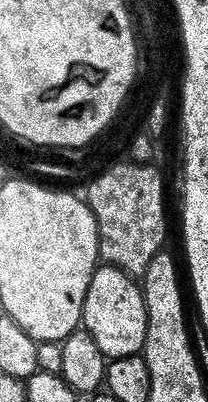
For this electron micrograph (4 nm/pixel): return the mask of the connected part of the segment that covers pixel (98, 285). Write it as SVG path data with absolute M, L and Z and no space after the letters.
M97 265L86 288L86 300L80 317L82 329L94 336L94 344L102 348L105 359L134 356L144 349L146 340L146 300L141 283L117 266Z

